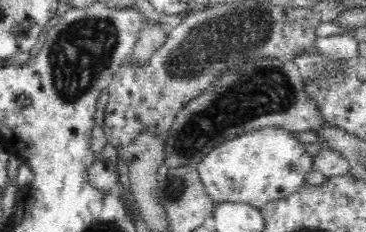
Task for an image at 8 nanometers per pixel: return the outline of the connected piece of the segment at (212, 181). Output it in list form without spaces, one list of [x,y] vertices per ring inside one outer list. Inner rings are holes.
[[[276,127],[237,136],[213,148],[195,167],[214,203],[244,203],[261,209],[264,204],[292,195],[304,187],[304,174],[312,172],[312,156],[296,142],[294,132]]]

